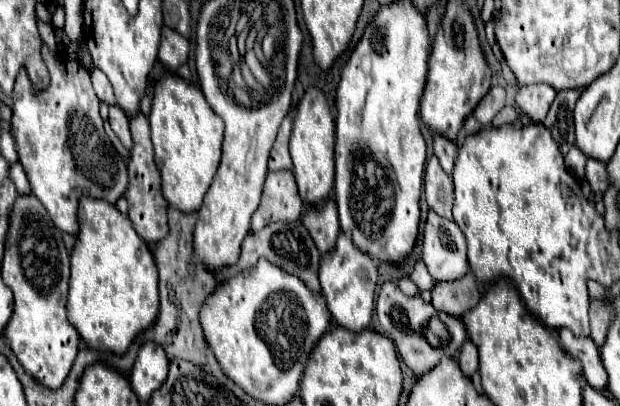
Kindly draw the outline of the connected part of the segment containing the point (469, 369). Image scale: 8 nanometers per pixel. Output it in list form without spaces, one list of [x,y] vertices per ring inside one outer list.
[[[466,340],[462,344],[460,360],[458,362],[460,362],[460,368],[462,368],[462,372],[466,376],[472,376],[478,370],[478,350],[476,350],[476,346],[470,340]]]

